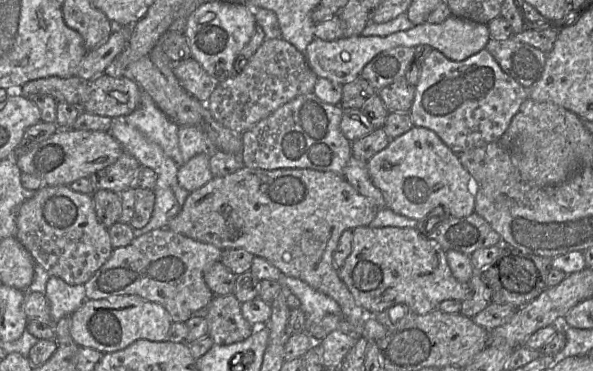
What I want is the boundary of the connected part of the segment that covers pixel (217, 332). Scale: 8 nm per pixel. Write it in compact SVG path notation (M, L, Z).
M233 294L214 296L207 307L208 335L214 344L242 342L253 333L254 326L243 316L241 303Z

